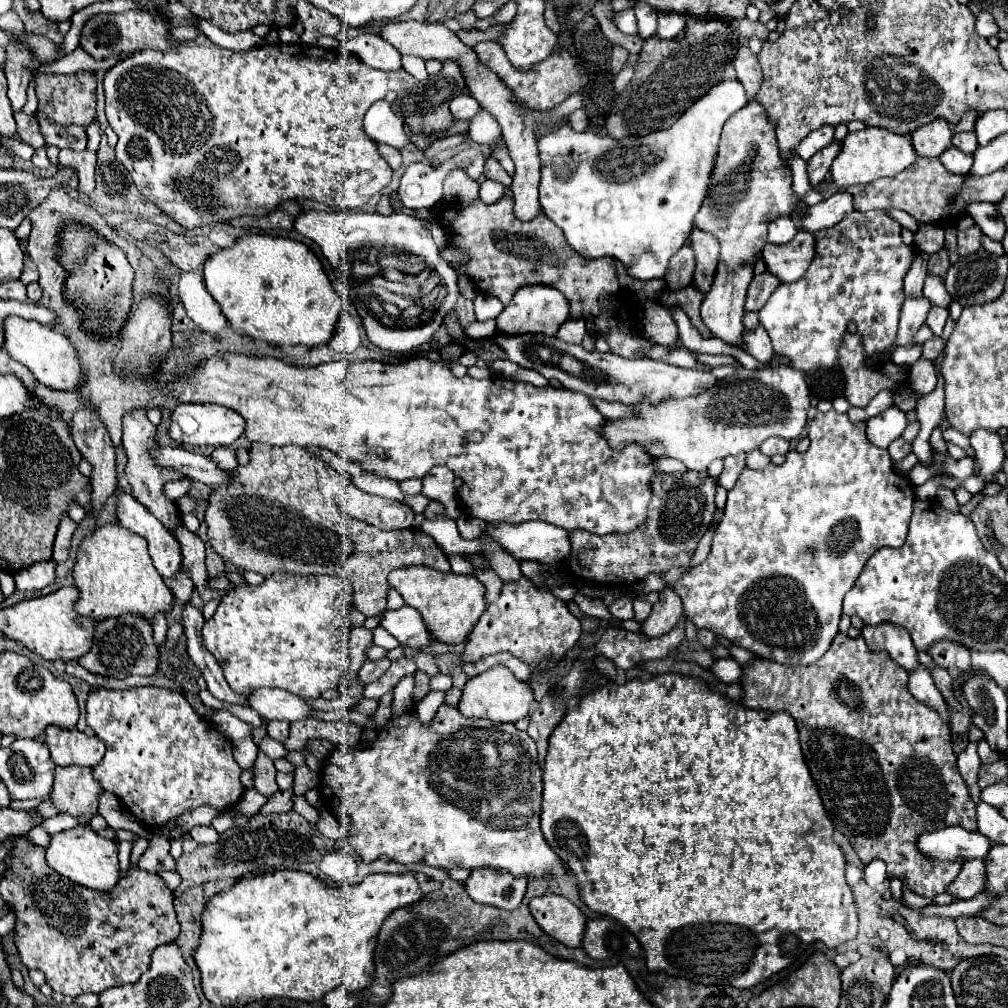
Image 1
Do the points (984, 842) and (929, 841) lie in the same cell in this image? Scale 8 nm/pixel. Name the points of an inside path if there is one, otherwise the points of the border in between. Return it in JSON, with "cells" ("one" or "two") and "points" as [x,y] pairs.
{"cells":"one","points":[[963,842]]}

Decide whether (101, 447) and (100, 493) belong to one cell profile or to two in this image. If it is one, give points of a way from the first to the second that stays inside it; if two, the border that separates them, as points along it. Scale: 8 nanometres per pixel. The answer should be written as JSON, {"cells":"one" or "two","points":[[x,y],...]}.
{"cells":"one","points":[[98,470]]}

